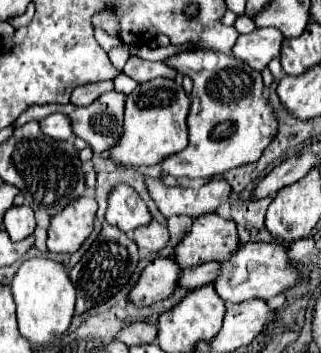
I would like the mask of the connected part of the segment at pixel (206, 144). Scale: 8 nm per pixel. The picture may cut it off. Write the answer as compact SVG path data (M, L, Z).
M209 49L177 53L165 63L193 79L193 105L189 113L189 145L181 153L167 157L161 163L161 171L173 177L197 179L215 177L229 169L255 163L277 133L277 115L263 97L261 73L249 69L237 57Z

